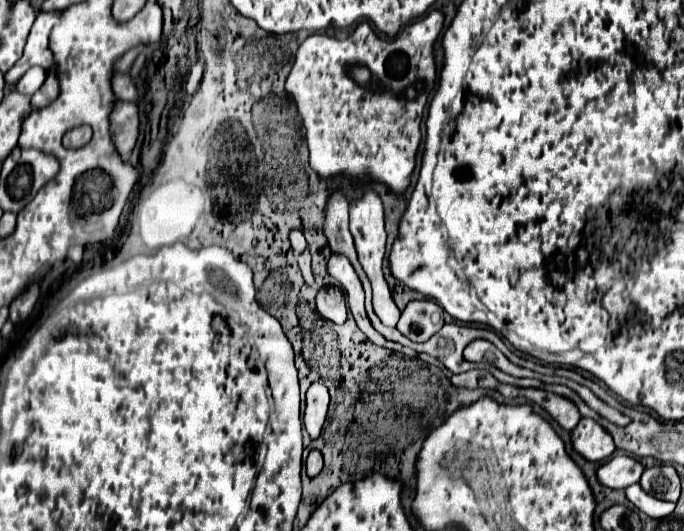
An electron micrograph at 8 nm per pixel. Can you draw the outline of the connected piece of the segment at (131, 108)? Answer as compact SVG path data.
M117 101L111 113L111 133L117 145L117 151L127 161L139 137L139 109L135 103Z

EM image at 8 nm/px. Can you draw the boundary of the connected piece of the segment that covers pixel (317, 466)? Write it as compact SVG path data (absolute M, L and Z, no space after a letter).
M313 449L313 451L309 453L309 457L307 457L305 467L307 467L307 475L309 475L309 477L317 477L317 475L321 473L321 469L323 469L323 455Z

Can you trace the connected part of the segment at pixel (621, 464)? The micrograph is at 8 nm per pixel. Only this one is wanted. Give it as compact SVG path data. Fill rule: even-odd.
M617 455L611 457L603 467L599 467L597 477L609 489L625 489L633 483L639 483L643 471L645 467L635 457Z

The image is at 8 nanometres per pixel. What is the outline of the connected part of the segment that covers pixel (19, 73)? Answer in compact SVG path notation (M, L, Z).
M59 11L37 15L37 19L33 23L33 29L27 37L23 57L5 73L5 81L9 85L17 85L17 81L23 77L23 73L27 69L35 67L35 65L45 67L45 69L51 69L55 65L53 63L53 53L49 51L49 45L47 45L47 39L49 39L49 33L51 33L53 25L57 23L57 19L59 19Z

